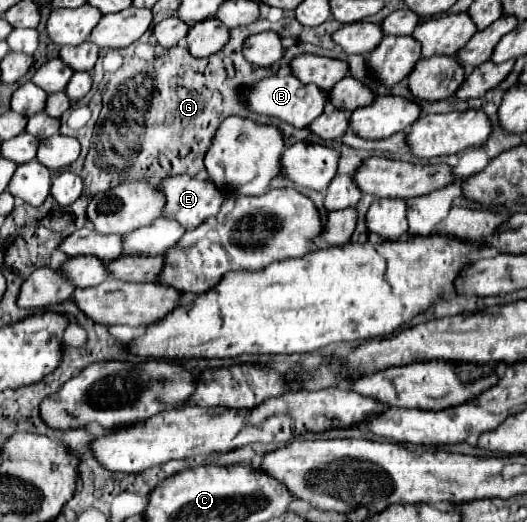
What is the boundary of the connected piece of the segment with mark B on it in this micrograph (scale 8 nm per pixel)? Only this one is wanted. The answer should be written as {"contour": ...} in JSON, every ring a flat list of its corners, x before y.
{"contour":[[269,76,267,80,259,80,255,88,247,88,247,104,255,114,283,120,295,128,307,128,325,108,327,94,319,90,315,84,301,84,295,76]]}

